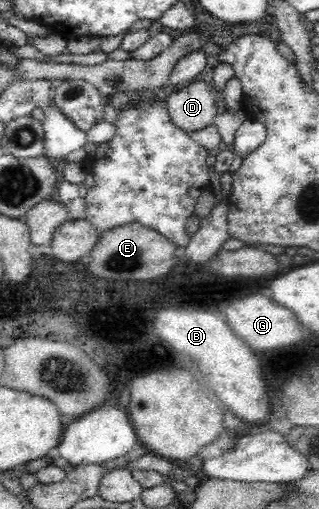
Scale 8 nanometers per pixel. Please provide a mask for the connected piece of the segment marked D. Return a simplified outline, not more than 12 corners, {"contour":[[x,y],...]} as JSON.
{"contour":[[190,82],[166,98],[175,126],[213,124],[215,87]]}

